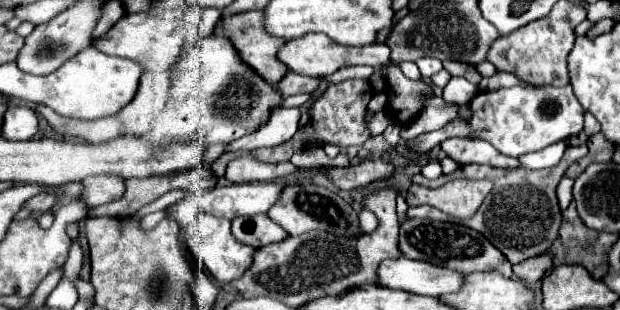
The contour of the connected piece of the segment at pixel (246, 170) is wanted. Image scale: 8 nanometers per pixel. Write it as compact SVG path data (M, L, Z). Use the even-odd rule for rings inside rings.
M241 156L229 162L225 178L231 184L245 184L245 182L269 182L275 178L285 178L295 174L301 168L295 168L291 162L281 164L265 164L251 156Z

